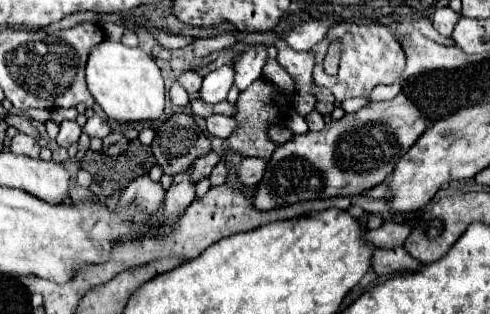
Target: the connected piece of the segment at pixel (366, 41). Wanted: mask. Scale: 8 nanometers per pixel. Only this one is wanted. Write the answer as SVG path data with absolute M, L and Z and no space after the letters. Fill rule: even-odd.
M345 23L331 25L327 29L327 37L321 43L317 43L311 49L311 53L315 57L313 69L315 85L329 89L337 101L349 97L367 97L375 85L395 83L405 69L405 53L399 45L399 39L385 25L345 25ZM335 39L341 39L341 69L335 77L329 77L323 71L323 57L327 53L329 43Z

